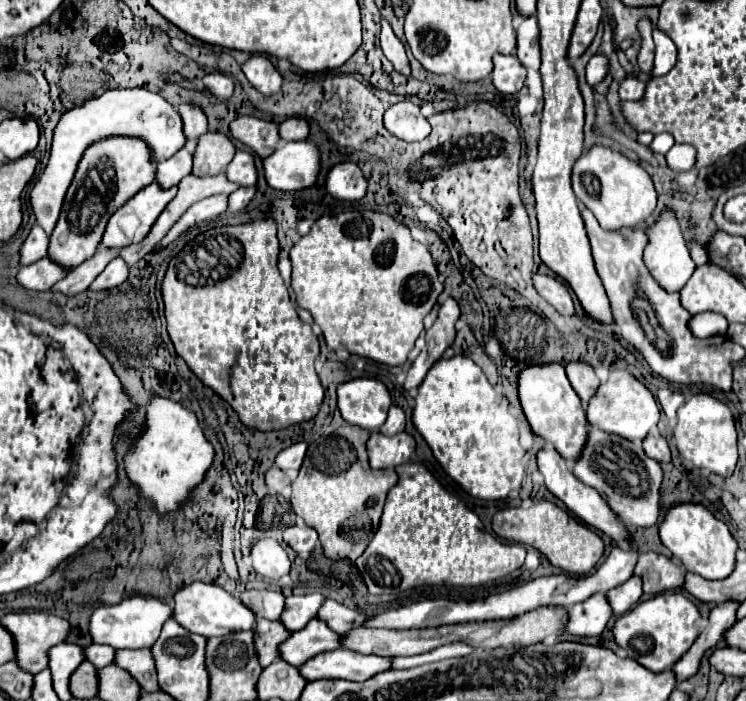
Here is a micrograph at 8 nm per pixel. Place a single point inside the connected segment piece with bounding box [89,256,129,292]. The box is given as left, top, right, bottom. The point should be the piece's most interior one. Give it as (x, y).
(115, 273)

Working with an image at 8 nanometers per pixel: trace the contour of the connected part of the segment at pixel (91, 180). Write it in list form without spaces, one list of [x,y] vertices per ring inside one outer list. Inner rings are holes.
[[[113,138],[101,140],[101,144],[93,144],[93,148],[89,148],[89,152],[85,152],[85,156],[81,158],[77,176],[69,186],[61,216],[53,234],[49,236],[47,256],[55,264],[61,264],[69,270],[89,260],[101,242],[105,224],[111,214],[153,180],[155,164],[149,160],[149,148],[145,148],[141,140]]]

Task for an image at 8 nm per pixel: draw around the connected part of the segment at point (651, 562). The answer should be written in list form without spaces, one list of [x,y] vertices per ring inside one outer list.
[[[655,552],[641,554],[633,574],[643,580],[643,594],[667,592],[667,590],[675,590],[683,584],[683,574],[671,562],[671,558],[667,558],[663,554],[655,554]]]

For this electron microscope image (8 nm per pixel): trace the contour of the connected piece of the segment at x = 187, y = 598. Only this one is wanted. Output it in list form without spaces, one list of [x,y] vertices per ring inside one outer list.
[[[193,582],[185,588],[181,588],[175,594],[175,608],[173,618],[187,628],[189,632],[201,634],[205,638],[213,636],[227,636],[229,632],[241,632],[241,630],[253,630],[257,616],[233,594],[223,590],[217,584],[205,584],[205,582]]]

